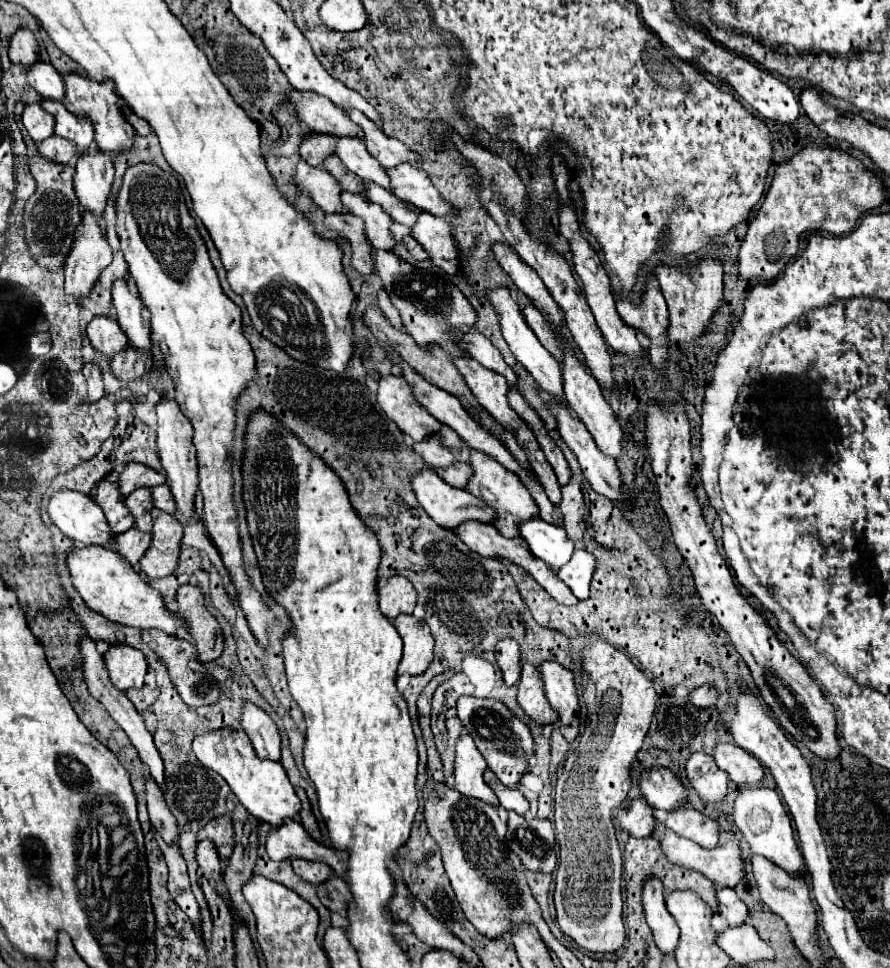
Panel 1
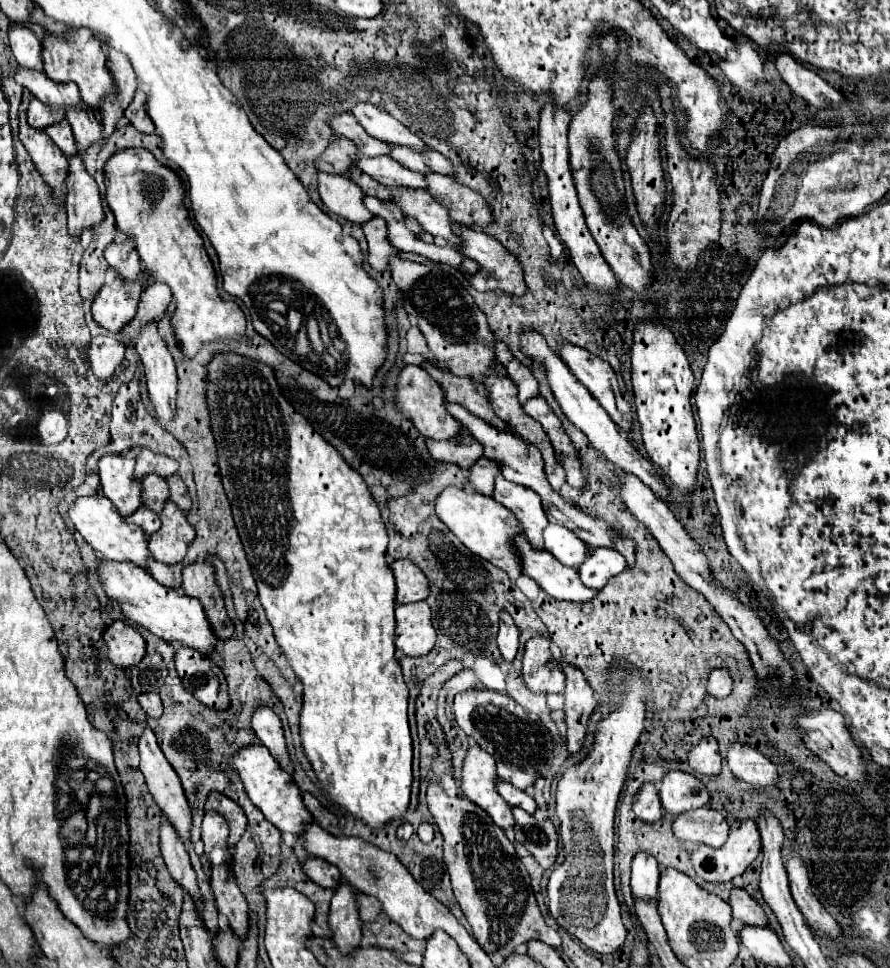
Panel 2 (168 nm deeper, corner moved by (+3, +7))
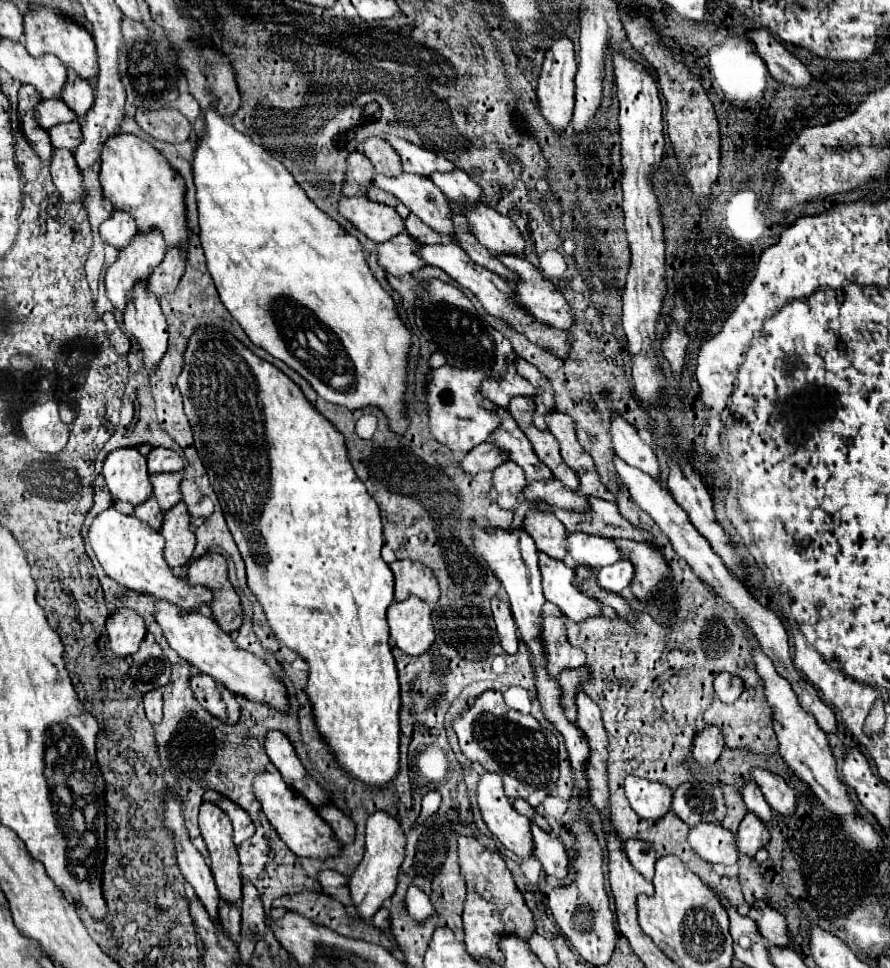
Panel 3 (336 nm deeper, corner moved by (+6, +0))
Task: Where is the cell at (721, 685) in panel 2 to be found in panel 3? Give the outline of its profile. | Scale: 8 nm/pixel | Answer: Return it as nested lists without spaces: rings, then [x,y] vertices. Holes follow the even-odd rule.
[[[720,673],[720,675],[714,679],[716,697],[718,697],[722,703],[734,703],[734,701],[740,697],[742,689],[744,689],[744,685],[742,685],[742,681],[740,681],[736,675]]]

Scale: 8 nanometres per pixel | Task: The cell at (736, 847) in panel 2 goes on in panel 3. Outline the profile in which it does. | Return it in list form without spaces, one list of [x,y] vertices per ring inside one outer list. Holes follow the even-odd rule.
[[[748,813],[742,819],[734,837],[736,837],[738,853],[748,857],[754,857],[770,841],[770,833],[766,825],[762,825],[762,821],[758,821],[758,817],[754,817],[752,813]]]

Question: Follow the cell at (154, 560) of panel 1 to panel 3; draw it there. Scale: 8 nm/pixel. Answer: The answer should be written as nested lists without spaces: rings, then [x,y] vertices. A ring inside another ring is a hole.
[[[182,501],[164,513],[164,523],[162,523],[160,533],[166,541],[166,547],[164,547],[166,563],[172,569],[186,565],[192,557],[196,537],[190,531],[188,509],[186,509],[186,505],[182,505]]]

